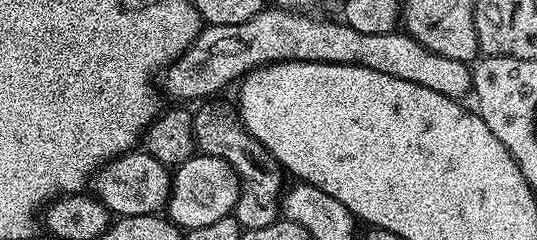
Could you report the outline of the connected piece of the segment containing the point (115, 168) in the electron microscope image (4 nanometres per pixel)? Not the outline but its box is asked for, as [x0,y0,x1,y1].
[94,152,172,218]

